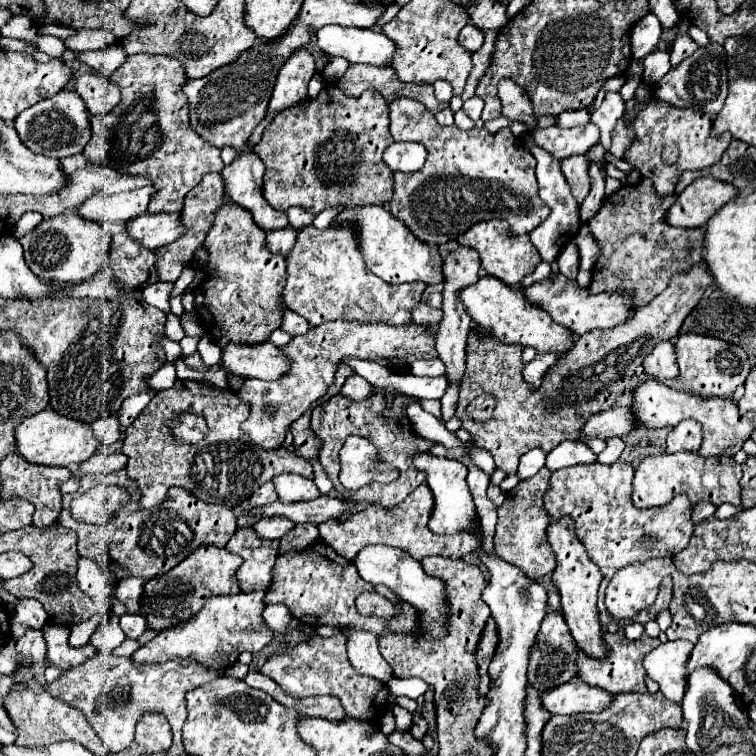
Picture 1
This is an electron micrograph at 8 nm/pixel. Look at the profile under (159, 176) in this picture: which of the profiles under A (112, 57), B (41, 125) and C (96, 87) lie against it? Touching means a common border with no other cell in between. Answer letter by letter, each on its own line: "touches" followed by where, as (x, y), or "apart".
A: touches (119, 67)
B: touches (85, 145)
C: touches (120, 94)

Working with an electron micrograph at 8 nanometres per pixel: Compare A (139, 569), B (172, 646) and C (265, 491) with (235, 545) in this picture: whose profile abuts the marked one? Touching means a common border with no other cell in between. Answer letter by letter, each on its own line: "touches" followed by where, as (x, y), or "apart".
A: touches (230, 538)
B: touches (253, 590)
C: apart

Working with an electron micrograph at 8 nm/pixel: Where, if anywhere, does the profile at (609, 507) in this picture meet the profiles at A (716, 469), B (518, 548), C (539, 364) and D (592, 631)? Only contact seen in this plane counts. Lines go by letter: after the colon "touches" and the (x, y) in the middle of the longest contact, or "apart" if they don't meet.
A: touches (656, 506)
B: touches (543, 497)
C: apart
D: touches (591, 560)

